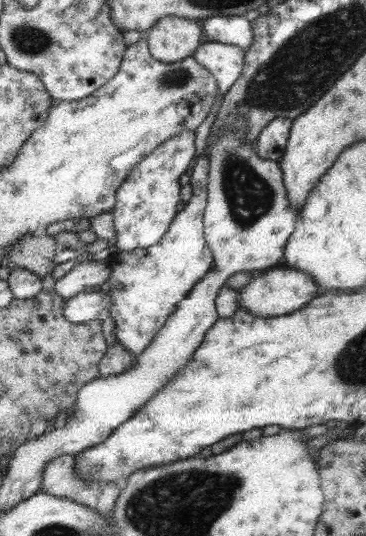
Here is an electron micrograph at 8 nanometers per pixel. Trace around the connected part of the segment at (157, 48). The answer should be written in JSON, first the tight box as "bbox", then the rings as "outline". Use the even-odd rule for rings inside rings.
{"bbox":[149,16,201,63],"outline":[[[165,16],[149,29],[149,53],[162,63],[172,63],[191,57],[201,40],[201,28],[195,20]]]}

